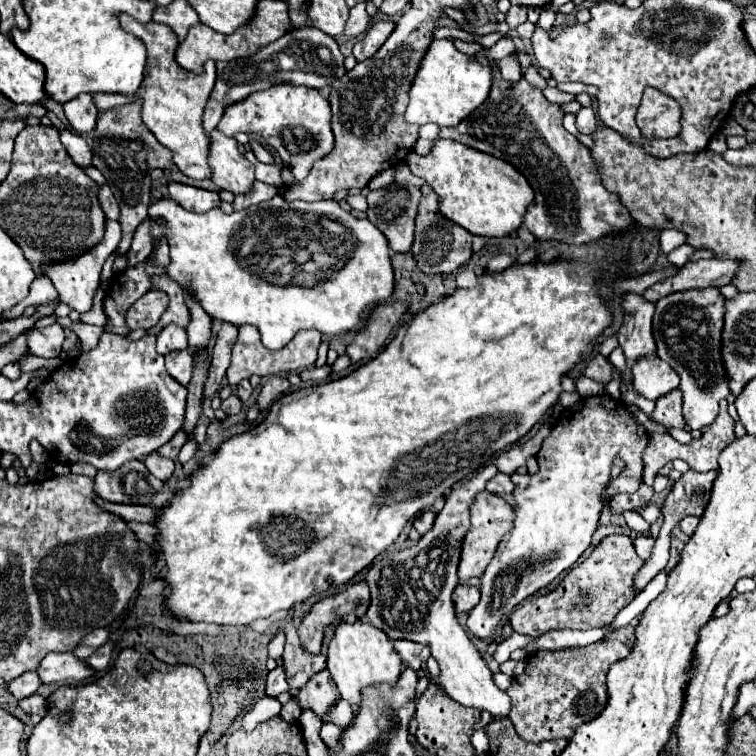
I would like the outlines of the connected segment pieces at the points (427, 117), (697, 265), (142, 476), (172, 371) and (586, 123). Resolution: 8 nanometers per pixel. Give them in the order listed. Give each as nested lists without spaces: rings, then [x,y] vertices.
[[[439,39],[431,43],[427,55],[423,55],[423,63],[419,63],[419,71],[411,83],[405,119],[415,125],[437,123],[439,127],[455,127],[487,99],[491,79],[491,65],[485,57],[469,57],[457,51],[453,41]]]
[[[701,259],[683,265],[673,277],[661,279],[653,287],[645,291],[645,299],[651,303],[657,303],[661,297],[675,293],[675,291],[687,291],[687,289],[705,289],[705,287],[723,287],[739,269],[733,261],[721,261],[721,259]]]
[[[127,461],[119,471],[99,471],[95,475],[95,493],[111,503],[147,505],[163,489],[163,481],[153,477],[141,461]]]
[[[187,349],[183,351],[173,351],[165,355],[165,367],[167,373],[177,379],[181,385],[187,385],[191,381],[191,371],[193,371],[193,359]]]
[[[583,107],[577,111],[575,115],[575,127],[579,133],[585,133],[585,135],[591,135],[595,129],[597,129],[597,115],[591,107]]]

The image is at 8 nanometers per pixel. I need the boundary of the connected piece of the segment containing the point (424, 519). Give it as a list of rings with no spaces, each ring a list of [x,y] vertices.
[[[423,511],[423,513],[417,515],[413,521],[413,527],[417,529],[419,535],[423,536],[433,527],[435,518],[435,513],[431,513],[431,511]]]

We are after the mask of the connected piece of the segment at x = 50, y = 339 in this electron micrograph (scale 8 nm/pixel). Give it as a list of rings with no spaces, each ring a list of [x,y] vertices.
[[[59,323],[51,327],[43,327],[43,329],[29,329],[25,335],[27,335],[29,353],[37,357],[45,357],[45,359],[57,357],[65,341],[65,333]]]

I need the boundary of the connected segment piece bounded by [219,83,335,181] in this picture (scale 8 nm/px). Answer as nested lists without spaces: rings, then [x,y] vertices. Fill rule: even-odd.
[[[277,83],[265,91],[251,93],[233,105],[227,105],[219,121],[219,131],[225,135],[257,133],[279,153],[285,163],[293,165],[293,175],[299,181],[309,175],[313,161],[323,159],[335,143],[329,101],[323,99],[317,89],[291,83]]]

